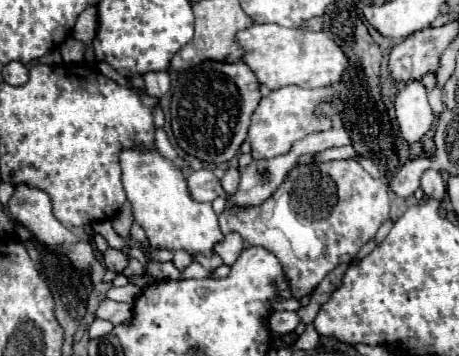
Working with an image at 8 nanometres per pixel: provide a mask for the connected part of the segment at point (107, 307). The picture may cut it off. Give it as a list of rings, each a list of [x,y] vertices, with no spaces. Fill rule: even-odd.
[[[104,299],[96,311],[96,317],[100,319],[106,319],[114,325],[118,323],[124,323],[132,317],[132,305],[128,303],[118,303],[118,301],[110,301],[110,299]]]

